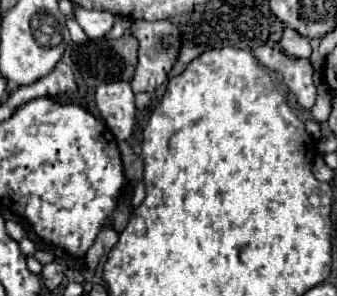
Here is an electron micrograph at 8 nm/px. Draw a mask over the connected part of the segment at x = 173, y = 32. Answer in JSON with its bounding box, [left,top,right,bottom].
[130,21,180,93]

